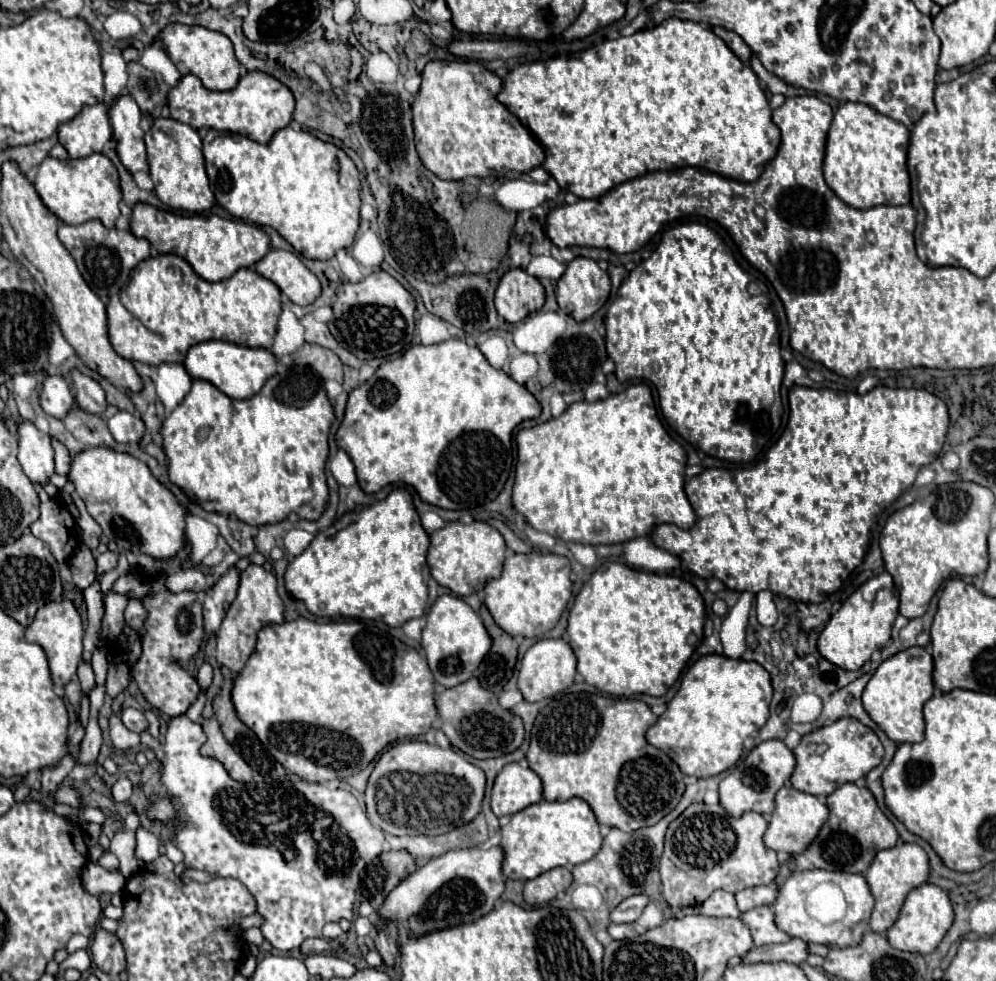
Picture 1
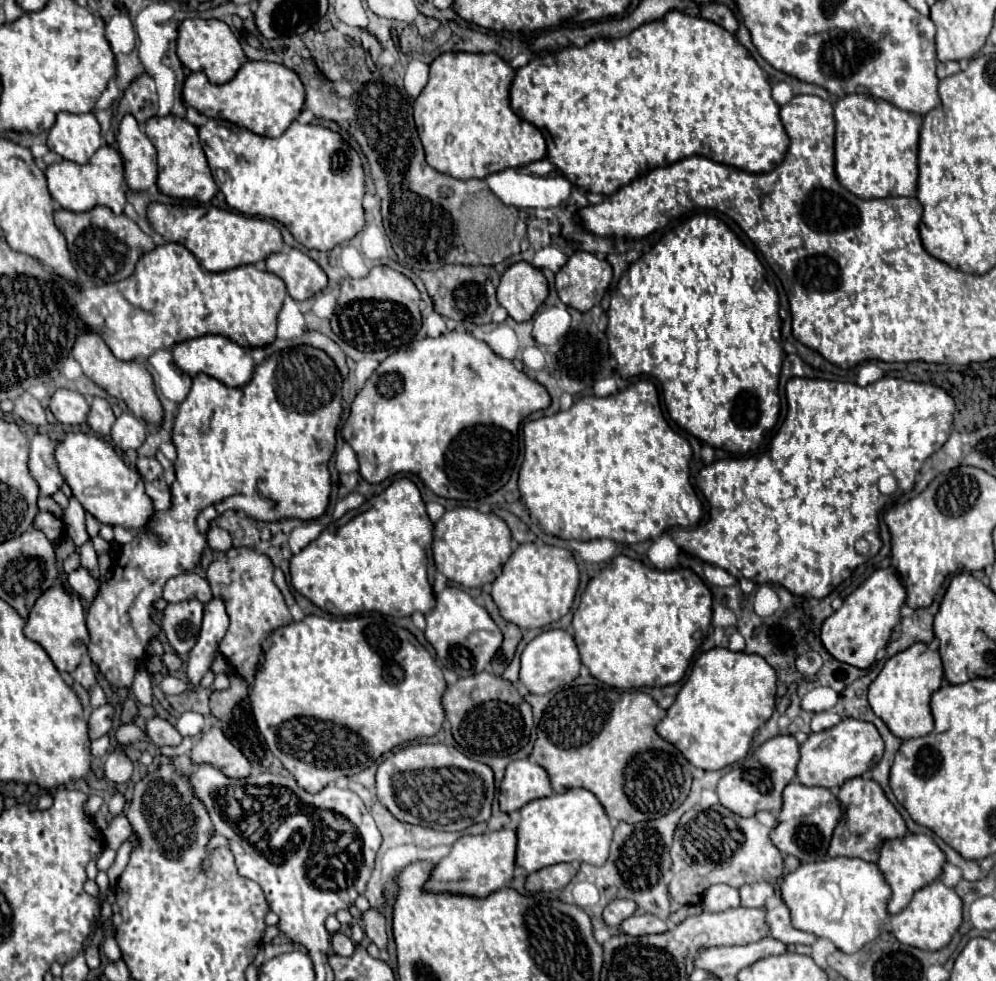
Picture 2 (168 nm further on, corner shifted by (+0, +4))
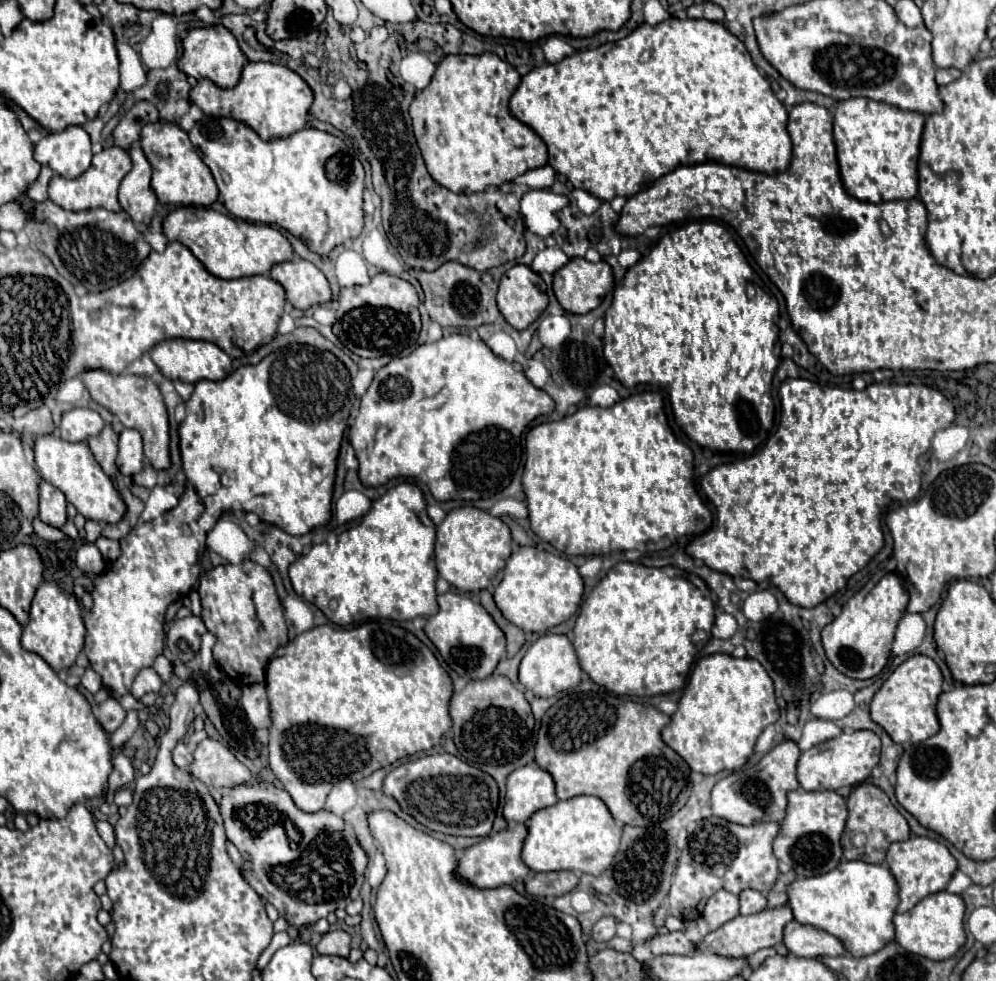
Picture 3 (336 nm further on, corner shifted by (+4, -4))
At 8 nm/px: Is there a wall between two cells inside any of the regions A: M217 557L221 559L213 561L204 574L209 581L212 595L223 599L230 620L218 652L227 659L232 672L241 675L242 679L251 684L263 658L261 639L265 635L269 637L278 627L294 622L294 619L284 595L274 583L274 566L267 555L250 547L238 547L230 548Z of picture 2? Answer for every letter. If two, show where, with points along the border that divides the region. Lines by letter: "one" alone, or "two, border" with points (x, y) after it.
A: one

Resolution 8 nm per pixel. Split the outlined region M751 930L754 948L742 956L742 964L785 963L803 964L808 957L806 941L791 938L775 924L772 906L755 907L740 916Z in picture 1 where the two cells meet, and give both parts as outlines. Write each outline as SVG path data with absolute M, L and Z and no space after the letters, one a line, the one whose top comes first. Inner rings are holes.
M772 906L755 907L740 916L751 930L754 947L761 945L788 943L791 936L781 931L775 924L775 912Z
M791 938L788 943L768 944L754 947L742 956L742 964L773 963L785 961L785 963L803 964L808 957L808 945L806 941Z

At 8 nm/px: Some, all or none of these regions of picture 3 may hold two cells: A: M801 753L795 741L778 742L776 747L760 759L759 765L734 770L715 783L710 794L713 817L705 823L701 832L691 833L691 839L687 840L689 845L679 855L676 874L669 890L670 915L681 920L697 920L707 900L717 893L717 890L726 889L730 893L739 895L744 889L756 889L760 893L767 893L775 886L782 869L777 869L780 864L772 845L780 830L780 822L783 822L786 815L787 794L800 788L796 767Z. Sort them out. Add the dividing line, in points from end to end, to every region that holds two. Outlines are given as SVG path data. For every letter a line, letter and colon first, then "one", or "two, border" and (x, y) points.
A: two, border (713, 816), (721, 816), (743, 825), (753, 824), (758, 821), (779, 822)

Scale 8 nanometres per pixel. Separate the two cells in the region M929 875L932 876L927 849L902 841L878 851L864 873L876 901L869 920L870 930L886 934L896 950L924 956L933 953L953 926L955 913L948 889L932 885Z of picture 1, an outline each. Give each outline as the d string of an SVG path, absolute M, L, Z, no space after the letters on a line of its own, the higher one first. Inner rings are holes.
M899 842L895 847L882 849L875 855L869 870L864 873L865 879L875 898L875 905L869 920L870 930L879 934L886 934L894 925L903 908L903 902L909 892L916 887L931 881L930 859L926 848L917 843Z
M933 881L924 883L919 887L911 890L905 901L903 908L899 913L899 918L894 925L886 931L886 937L893 948L911 953L926 955L933 953L937 945L942 943L943 938L953 926L955 913L954 907L949 899L948 889L932 885Z

